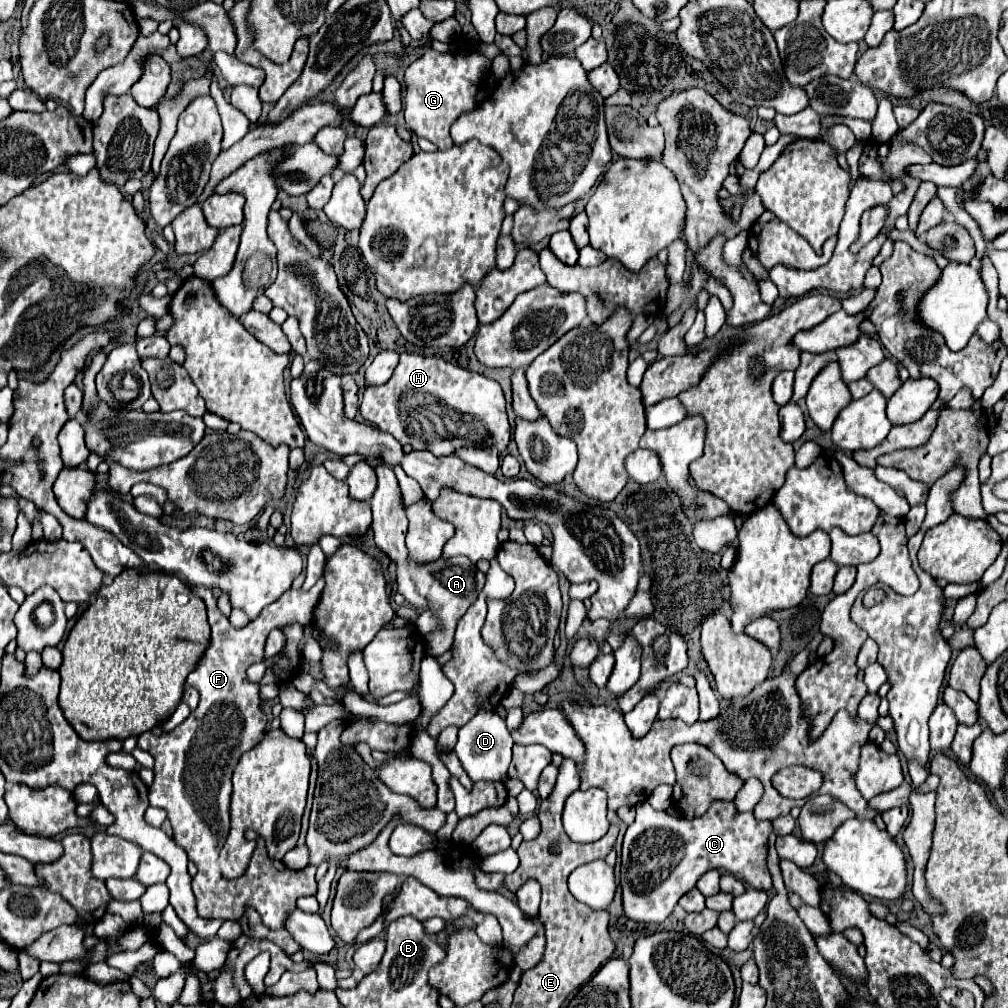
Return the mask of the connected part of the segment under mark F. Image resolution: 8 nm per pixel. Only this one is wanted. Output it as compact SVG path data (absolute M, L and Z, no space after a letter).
M184 577L180 579L206 603L212 633L208 651L200 657L200 663L186 681L200 691L198 709L192 711L190 717L174 731L146 731L138 737L138 747L142 751L148 751L156 759L154 780L148 788L149 804L168 813L176 843L198 867L198 873L192 879L192 889L196 895L200 917L210 919L214 917L212 913L232 913L232 919L240 919L246 907L254 907L268 929L280 929L284 927L286 913L296 907L298 897L316 895L316 865L308 865L302 871L292 871L280 863L278 869L268 857L264 840L256 831L250 831L248 837L256 839L257 846L248 868L240 879L228 881L220 875L218 853L230 831L228 807L232 795L232 771L236 769L240 755L258 745L268 731L268 717L260 709L260 685L248 681L246 669L254 663L264 661L264 643L272 629L292 621L310 625L312 607L318 603L324 589L324 577L320 577L318 583L308 591L288 589L276 603L264 607L264 611L254 621L240 629L232 627L228 617L220 613L212 589L196 587Z

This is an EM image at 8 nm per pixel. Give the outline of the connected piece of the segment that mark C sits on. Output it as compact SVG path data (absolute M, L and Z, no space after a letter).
M648 801L636 805L636 821L628 827L624 835L624 847L622 847L620 885L624 891L626 917L640 923L662 923L672 913L678 899L696 887L696 881L700 879L700 875L712 869L726 869L730 873L736 873L736 877L750 883L754 889L762 889L762 891L772 889L770 873L768 869L764 869L766 867L764 853L766 853L770 831L772 831L770 821L758 821L754 813L740 815L734 803L730 801L716 801L702 817L696 817L690 821L670 817L666 811L656 811L650 807Z

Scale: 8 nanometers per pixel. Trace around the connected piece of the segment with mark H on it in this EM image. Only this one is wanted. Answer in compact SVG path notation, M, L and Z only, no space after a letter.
M402 353L400 355L400 363L394 369L394 375L390 377L388 383L380 385L380 387L366 387L364 389L364 397L360 403L360 413L364 419L368 419L370 423L378 425L382 431L390 433L394 439L398 439L402 445L410 445L412 449L428 449L434 455L452 455L458 447L466 447L466 445L474 445L474 447L496 447L500 453L508 447L510 441L510 425L508 425L508 415L506 415L506 401L504 401L504 393L500 389L500 385L484 375L478 375L474 371L466 371L462 367L456 367L440 357L424 357L424 355L414 355L414 353Z

